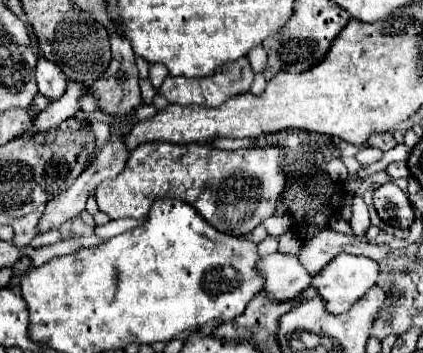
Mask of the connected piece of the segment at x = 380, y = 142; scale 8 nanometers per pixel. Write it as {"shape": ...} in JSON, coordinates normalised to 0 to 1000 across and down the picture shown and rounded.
{"shape":[[[891,377],[891,382],[877,382],[872,388],[872,399],[868,399],[868,411],[877,411],[877,416],[891,416],[891,422],[901,422],[901,428],[915,428],[915,422],[924,422],[924,416],[934,416],[939,411],[939,399],[929,394],[929,382],[924,377]]]}

